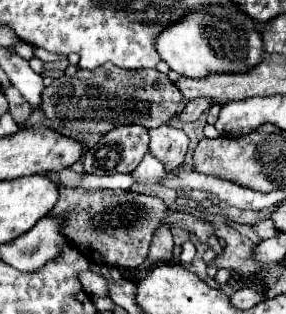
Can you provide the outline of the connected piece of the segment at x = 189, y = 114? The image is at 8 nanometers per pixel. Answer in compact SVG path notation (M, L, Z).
M207 97L191 99L191 101L187 103L187 107L185 107L185 111L179 115L179 119L181 119L183 123L187 123L187 121L195 121L195 119L201 117L201 113L207 111L211 105L215 105L215 101L213 101L213 99L207 99Z

